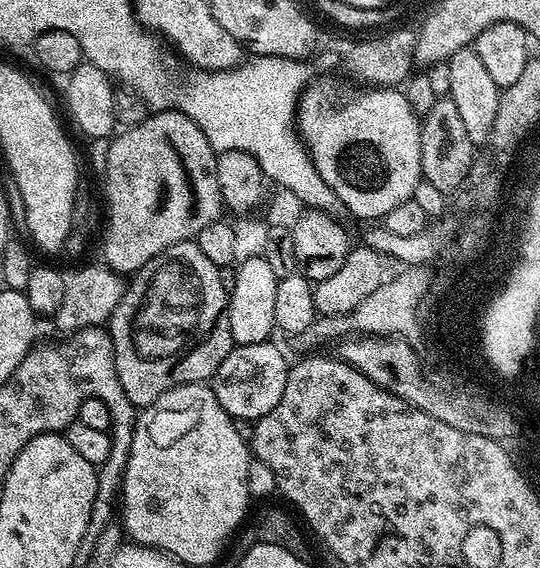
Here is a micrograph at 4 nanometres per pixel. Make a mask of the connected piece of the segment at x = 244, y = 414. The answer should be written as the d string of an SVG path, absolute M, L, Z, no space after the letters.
M273 343L232 347L231 353L216 370L213 377L215 397L232 418L254 422L269 414L269 410L281 402L281 394L285 394L289 360L283 357L282 350Z

